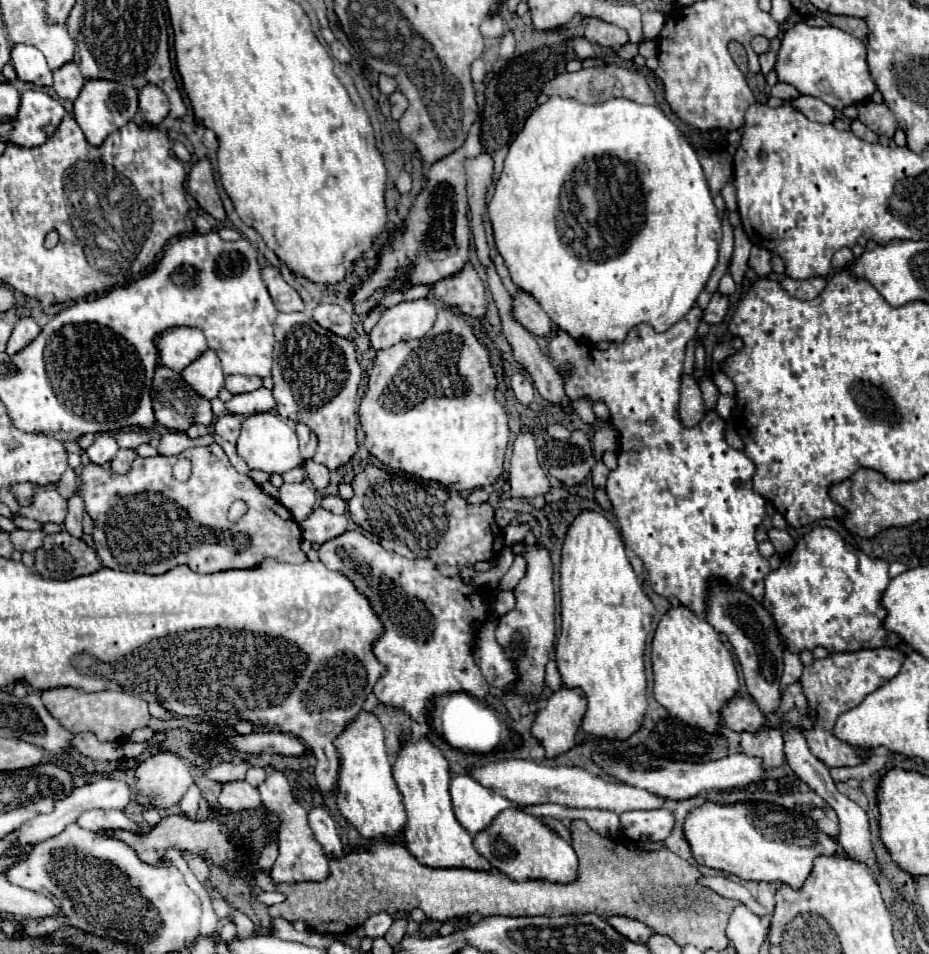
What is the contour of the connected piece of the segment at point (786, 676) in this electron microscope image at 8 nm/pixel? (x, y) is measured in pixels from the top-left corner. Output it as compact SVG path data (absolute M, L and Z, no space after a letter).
M785 648L785 654L783 654L783 662L785 662L785 670L783 670L783 676L781 676L781 688L797 682L801 678L801 672L803 672L803 664L799 660L799 654L787 652L787 648Z

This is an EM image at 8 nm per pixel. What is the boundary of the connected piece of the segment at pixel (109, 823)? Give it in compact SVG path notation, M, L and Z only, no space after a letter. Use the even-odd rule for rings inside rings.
M87 810L85 814L81 814L77 824L81 828L95 830L95 832L97 830L131 830L131 832L141 832L139 826L133 820L129 820L119 810Z

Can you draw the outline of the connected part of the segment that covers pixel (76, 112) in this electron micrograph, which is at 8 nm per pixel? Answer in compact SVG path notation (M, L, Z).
M87 80L81 94L73 102L73 116L81 126L85 140L91 146L101 146L109 134L119 130L123 124L131 122L137 112L137 90L133 86L123 86L109 80Z

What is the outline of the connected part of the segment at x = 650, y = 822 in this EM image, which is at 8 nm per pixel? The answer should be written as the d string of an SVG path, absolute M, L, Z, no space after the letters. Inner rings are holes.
M629 810L619 816L625 836L643 842L661 842L673 830L675 818L669 810Z

